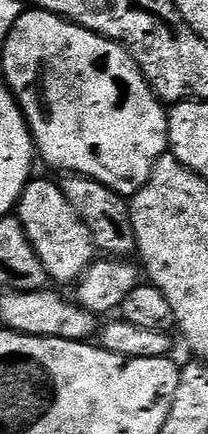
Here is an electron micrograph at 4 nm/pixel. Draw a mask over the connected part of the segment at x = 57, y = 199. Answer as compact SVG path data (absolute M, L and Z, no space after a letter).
M28 181L19 196L17 216L37 259L41 259L48 278L59 285L70 286L78 282L85 270L92 265L97 250L85 223L77 215L77 211L73 211L69 199L65 199L62 188L56 182L54 185L51 181Z

